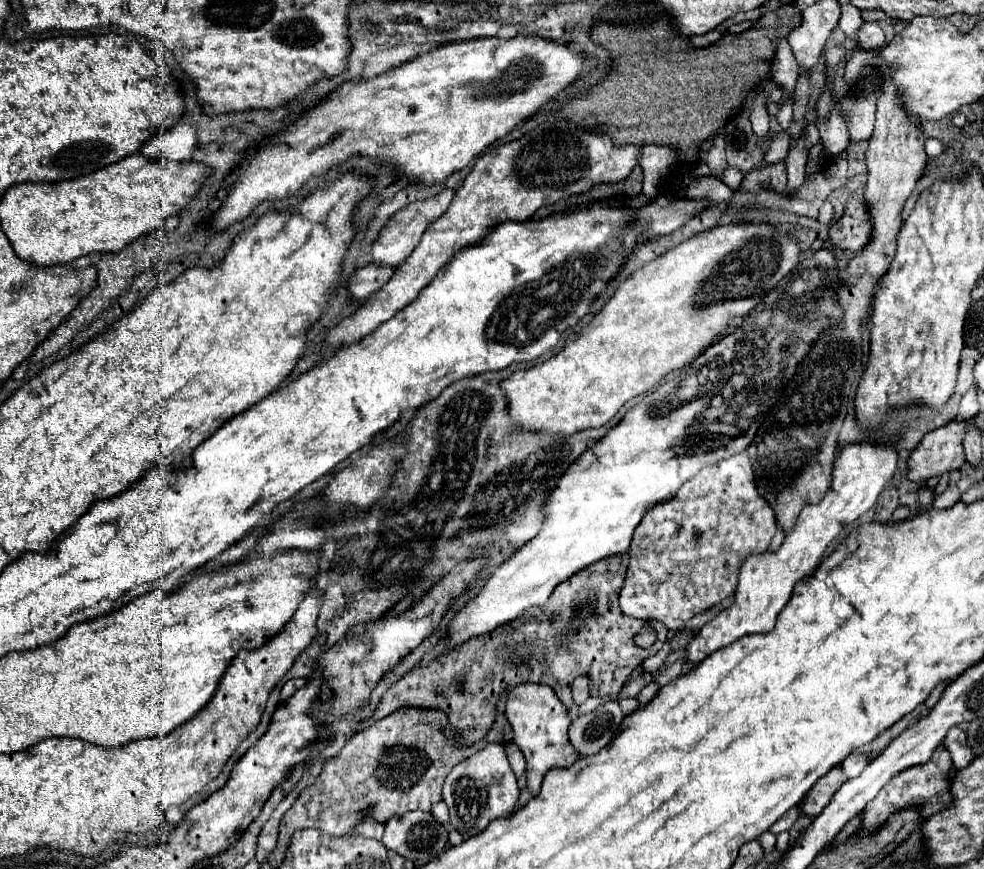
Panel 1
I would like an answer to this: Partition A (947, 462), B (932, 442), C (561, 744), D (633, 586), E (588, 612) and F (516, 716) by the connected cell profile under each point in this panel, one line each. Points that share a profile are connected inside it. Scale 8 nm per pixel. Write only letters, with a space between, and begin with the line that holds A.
A B
C F
D
E

